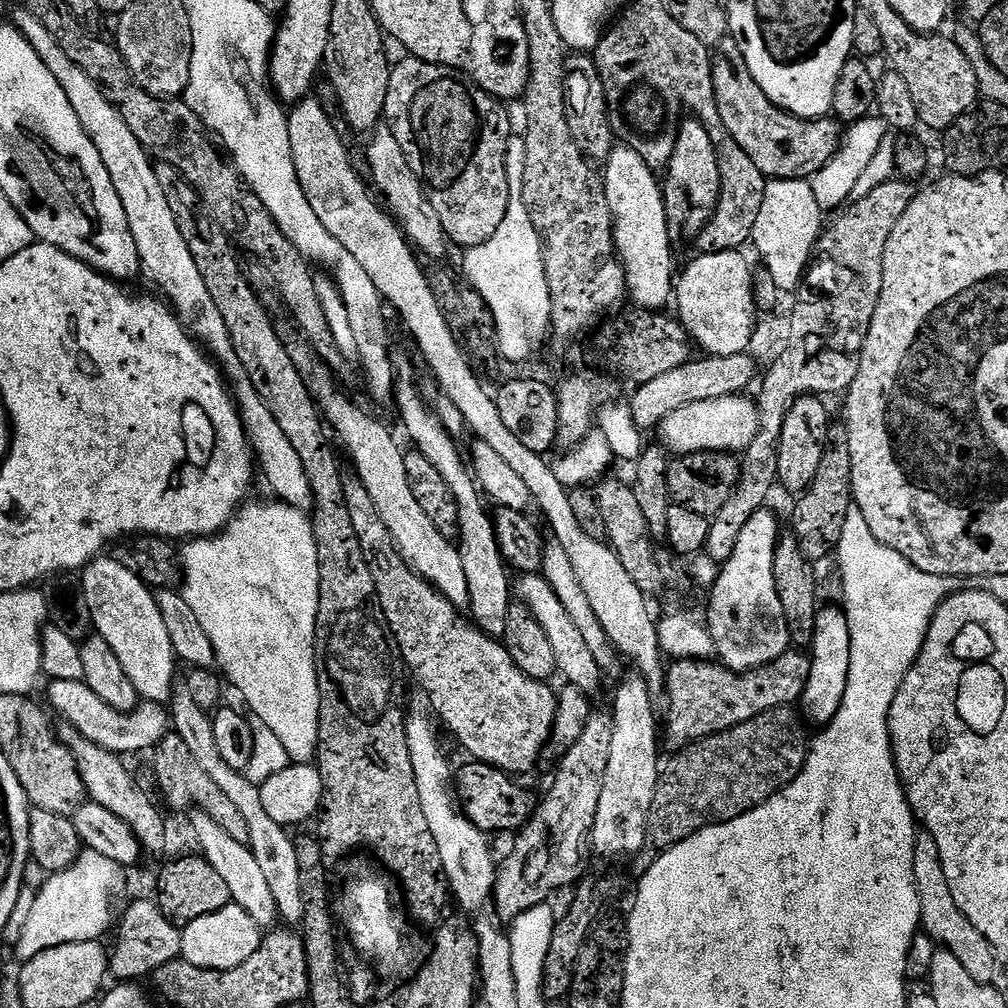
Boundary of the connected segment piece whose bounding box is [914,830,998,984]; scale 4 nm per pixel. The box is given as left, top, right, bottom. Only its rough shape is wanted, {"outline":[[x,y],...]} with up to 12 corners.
{"outline":[[917,831],[923,931],[972,978],[995,981],[996,952],[958,910],[938,842]]}

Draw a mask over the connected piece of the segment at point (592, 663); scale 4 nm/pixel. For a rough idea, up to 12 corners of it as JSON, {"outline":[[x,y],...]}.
{"outline":[[543,575],[514,592],[542,626],[564,680],[589,696],[603,669]]}

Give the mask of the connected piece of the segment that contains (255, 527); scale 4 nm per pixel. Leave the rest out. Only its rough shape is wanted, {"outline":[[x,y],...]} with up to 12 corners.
{"outline":[[245,503],[182,548],[227,683],[312,764],[309,513]]}

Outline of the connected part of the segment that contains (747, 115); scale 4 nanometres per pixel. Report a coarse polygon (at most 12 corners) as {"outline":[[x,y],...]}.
{"outline":[[731,38],[715,49],[718,114],[766,178],[811,181],[841,125],[772,104]]}

